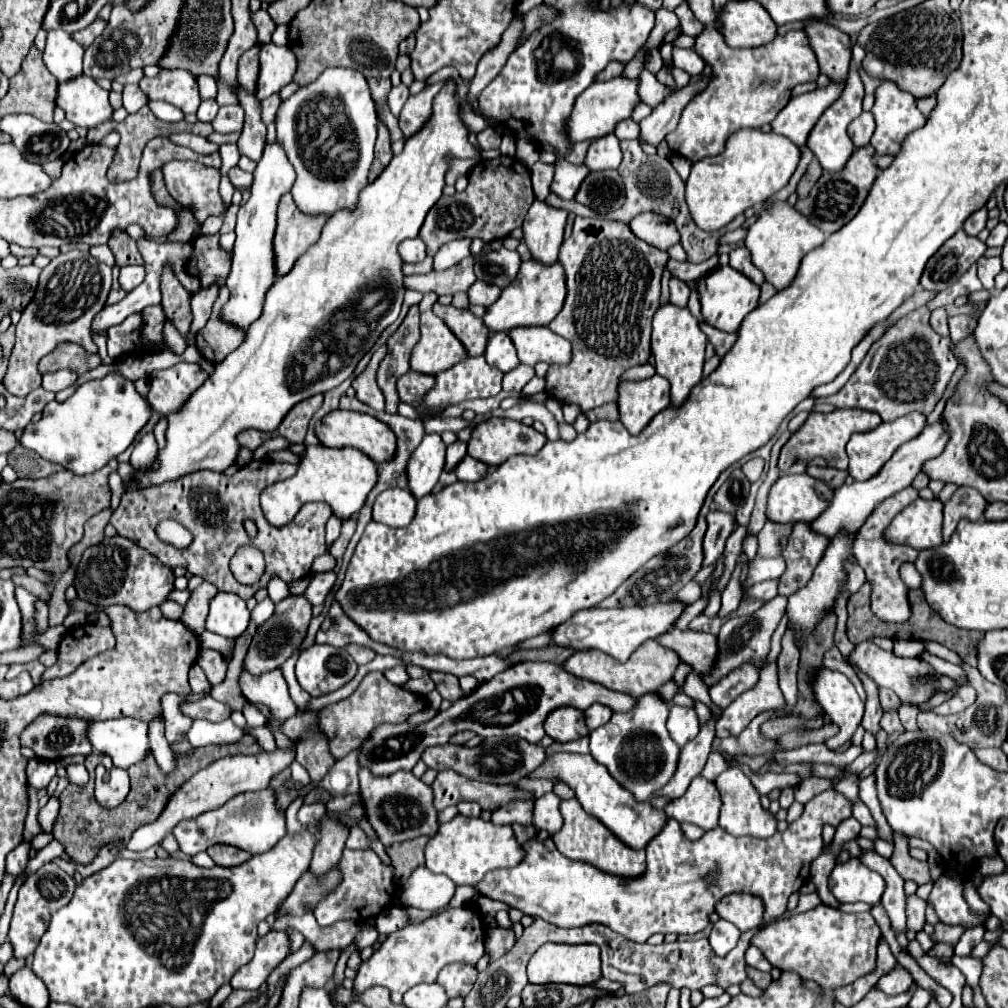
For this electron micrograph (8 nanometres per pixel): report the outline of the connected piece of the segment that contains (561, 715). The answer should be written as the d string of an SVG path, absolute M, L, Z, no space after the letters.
M557 708L545 720L545 732L555 742L571 742L589 736L585 714L575 708Z

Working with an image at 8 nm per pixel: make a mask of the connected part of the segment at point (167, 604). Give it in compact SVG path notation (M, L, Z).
M165 600L159 608L161 608L163 616L165 616L165 618L171 618L171 620L177 620L177 616L183 614L181 604L177 604L177 602L173 602L173 600Z

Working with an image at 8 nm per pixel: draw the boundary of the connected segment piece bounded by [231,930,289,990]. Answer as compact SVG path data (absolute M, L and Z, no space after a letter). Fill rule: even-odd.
M271 930L263 938L259 938L255 956L249 964L235 972L231 978L233 988L257 990L269 976L269 972L289 954L289 936L285 932Z

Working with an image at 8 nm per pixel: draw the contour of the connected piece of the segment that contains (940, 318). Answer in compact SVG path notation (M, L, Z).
M937 308L931 312L931 320L929 320L931 328L939 334L939 336L949 336L949 328L947 328L947 312L945 308Z

